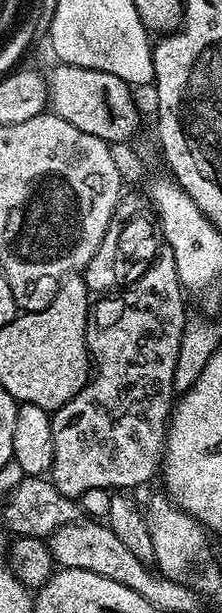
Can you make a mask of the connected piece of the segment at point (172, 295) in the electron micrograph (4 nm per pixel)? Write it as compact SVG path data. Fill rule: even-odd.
M164 245L158 246L157 255L153 259L153 262L145 268L143 277L139 277L139 281L128 288L126 295L128 295L127 303L120 309L118 317L113 318L100 329L97 340L92 340L91 345L95 358L95 370L92 372L89 382L71 397L71 401L67 401L58 411L52 412L55 453L53 454L51 482L55 485L55 489L59 489L59 493L63 493L63 497L80 500L82 498L81 495L87 494L88 491L101 491L104 487L113 487L109 489L133 489L129 487L141 487L156 471L158 474L159 468L163 463L165 433L169 426L169 416L175 406L173 370L175 369L175 360L179 357L179 345L183 341L183 333L187 326L187 320L185 320L186 296L183 294L183 288L179 281L179 273L175 269L175 257L169 247Z

